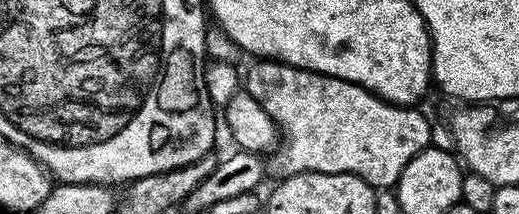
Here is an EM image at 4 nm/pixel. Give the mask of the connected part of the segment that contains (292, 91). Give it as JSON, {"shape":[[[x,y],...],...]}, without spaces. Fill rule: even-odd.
{"shape":[[[259,59],[254,64],[245,73],[245,91],[257,99],[259,106],[279,126],[281,140],[270,154],[269,169],[279,173],[280,178],[292,177],[294,173],[352,173],[376,190],[391,189],[398,186],[399,176],[411,160],[432,144],[432,122],[427,121],[425,114],[418,113],[418,108],[392,105],[357,83],[284,65],[278,59]]]}

